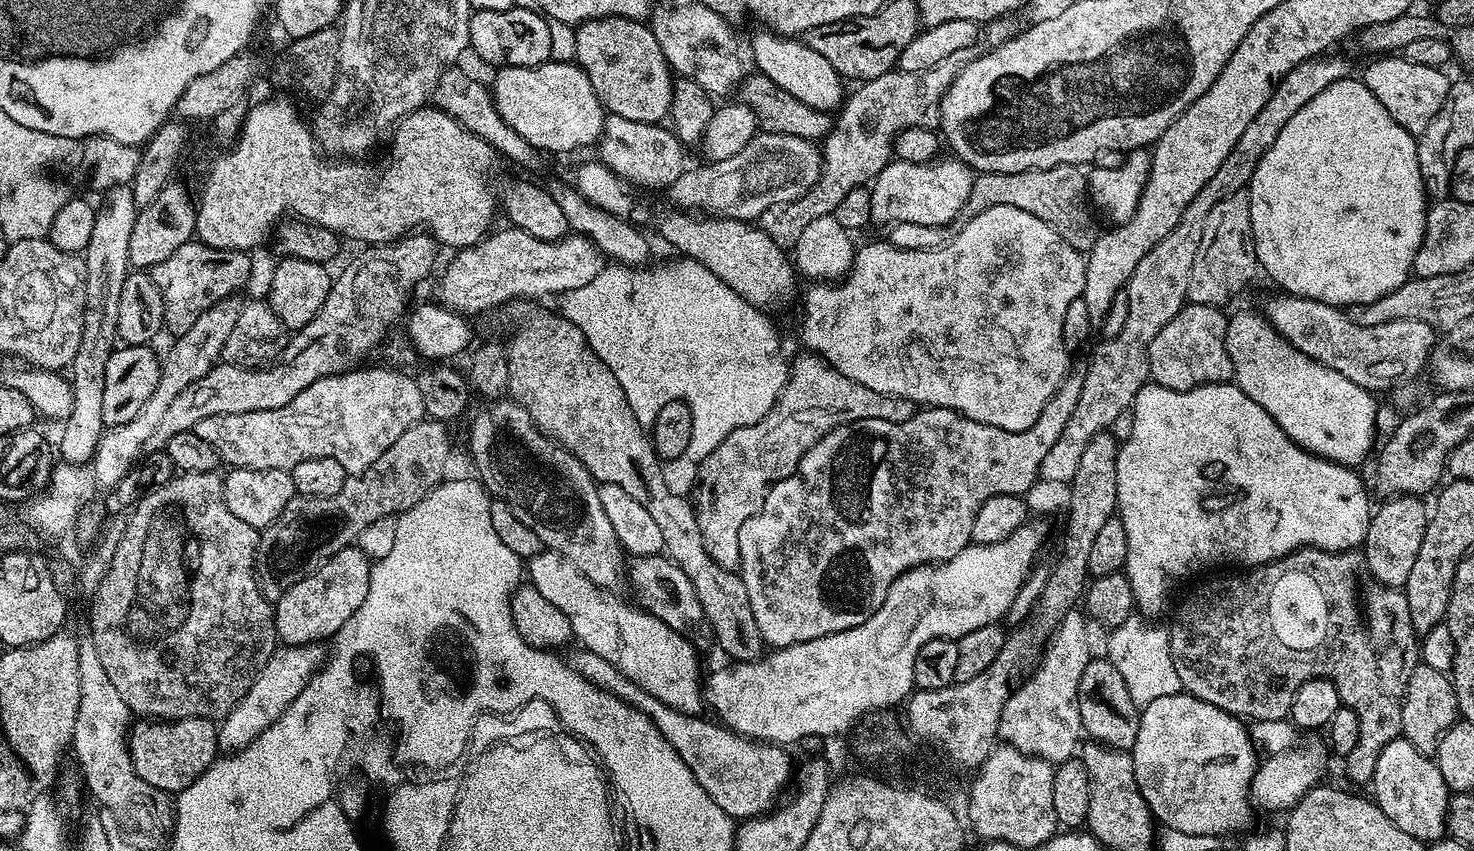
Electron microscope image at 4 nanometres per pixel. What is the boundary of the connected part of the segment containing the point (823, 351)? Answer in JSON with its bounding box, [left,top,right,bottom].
[800,206,1086,432]

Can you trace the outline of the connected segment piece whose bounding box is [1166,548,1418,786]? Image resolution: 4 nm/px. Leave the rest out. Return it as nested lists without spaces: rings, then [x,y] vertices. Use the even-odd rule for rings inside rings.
[[[1300,548],[1296,552],[1290,553],[1288,556],[1284,556],[1280,560],[1272,560],[1268,564],[1260,564],[1256,568],[1249,568],[1239,573],[1241,576],[1228,576],[1225,580],[1220,580],[1217,584],[1212,584],[1209,588],[1200,588],[1193,594],[1189,600],[1184,600],[1176,608],[1176,613],[1172,616],[1172,625],[1167,625],[1167,631],[1169,634],[1169,646],[1170,654],[1173,656],[1174,667],[1178,672],[1178,678],[1181,679],[1181,689],[1187,692],[1189,696],[1198,698],[1202,702],[1210,702],[1210,706],[1218,706],[1222,710],[1226,710],[1232,716],[1244,717],[1249,721],[1253,720],[1279,720],[1282,714],[1287,714],[1292,705],[1292,693],[1294,691],[1294,682],[1301,680],[1312,680],[1316,676],[1323,680],[1329,680],[1334,682],[1334,686],[1338,690],[1340,695],[1341,705],[1350,710],[1354,710],[1358,714],[1358,746],[1354,746],[1354,750],[1350,750],[1350,754],[1343,757],[1342,764],[1344,764],[1344,772],[1353,780],[1356,784],[1364,784],[1364,786],[1371,785],[1374,778],[1374,766],[1378,766],[1378,754],[1382,754],[1384,747],[1390,742],[1401,739],[1402,736],[1402,706],[1404,705],[1404,695],[1406,694],[1406,686],[1408,685],[1408,679],[1410,674],[1416,668],[1418,663],[1418,637],[1414,626],[1410,622],[1410,606],[1406,602],[1403,591],[1398,588],[1387,588],[1382,582],[1378,582],[1378,578],[1374,578],[1374,574],[1370,574],[1370,566],[1366,564],[1366,558],[1363,551],[1353,550],[1351,552],[1327,552],[1321,548]]]

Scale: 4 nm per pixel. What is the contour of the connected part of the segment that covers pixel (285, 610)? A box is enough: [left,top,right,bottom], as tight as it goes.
[274,546,373,645]

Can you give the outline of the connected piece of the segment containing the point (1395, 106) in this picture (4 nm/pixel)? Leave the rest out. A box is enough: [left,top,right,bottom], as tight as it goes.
[1362,54,1450,134]

